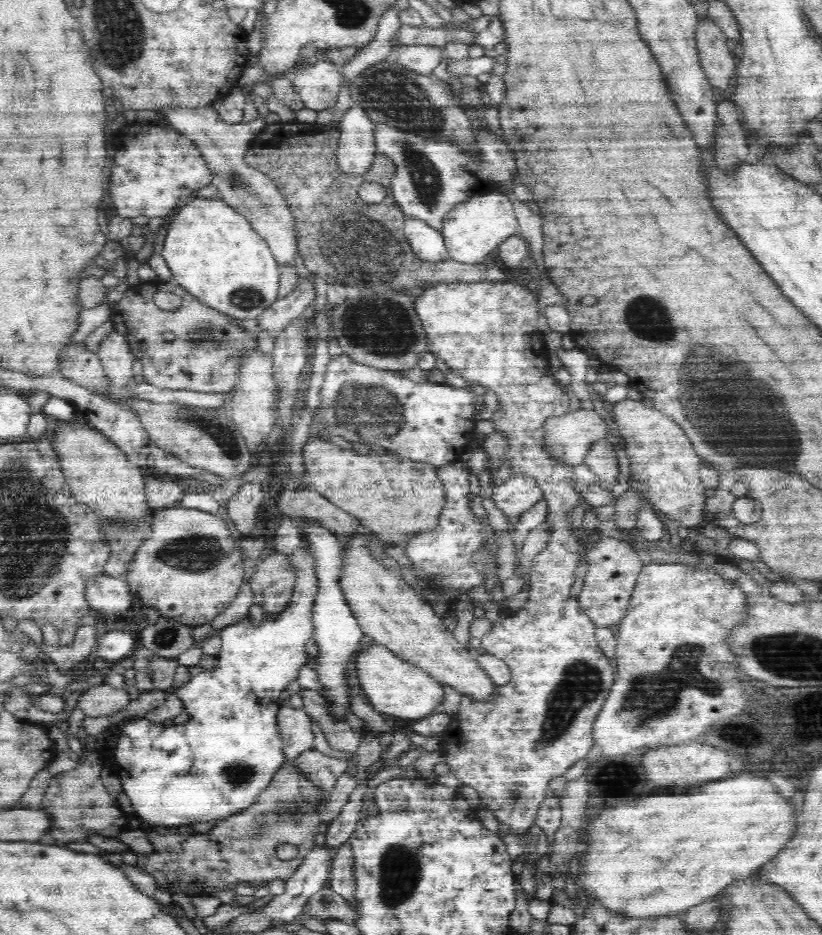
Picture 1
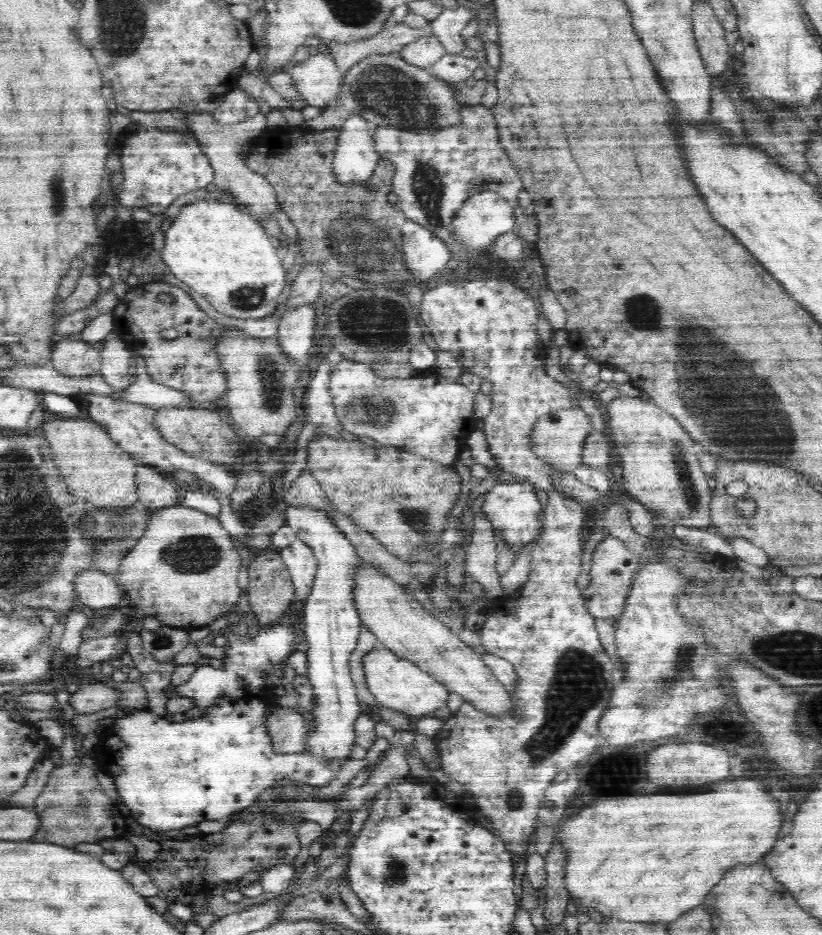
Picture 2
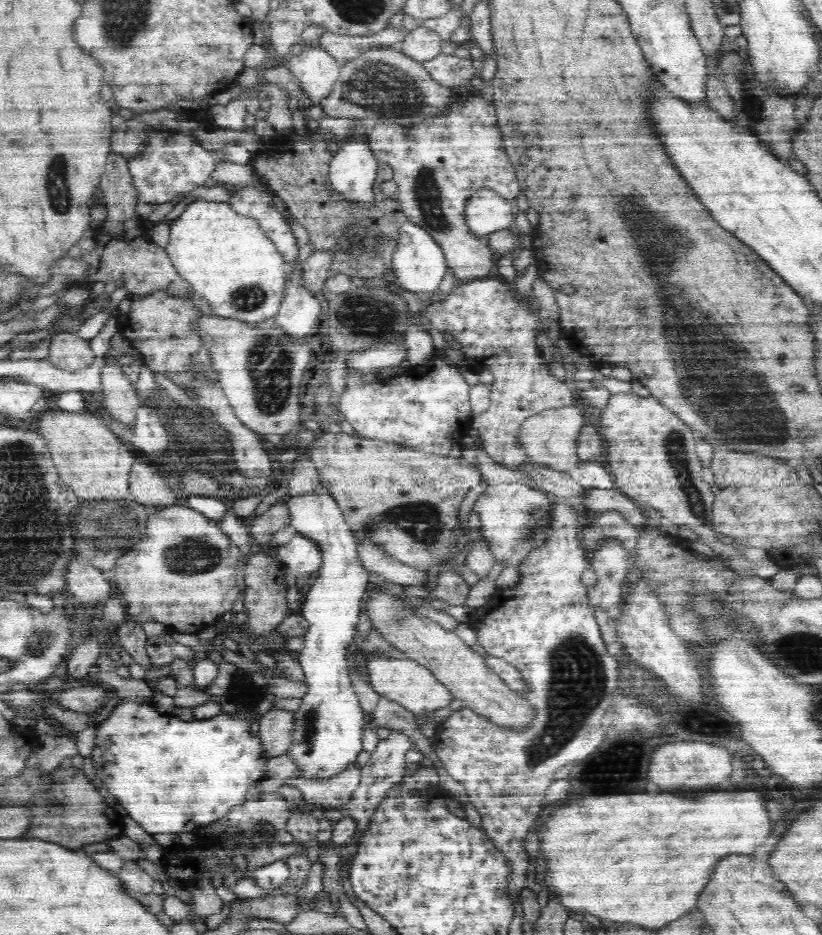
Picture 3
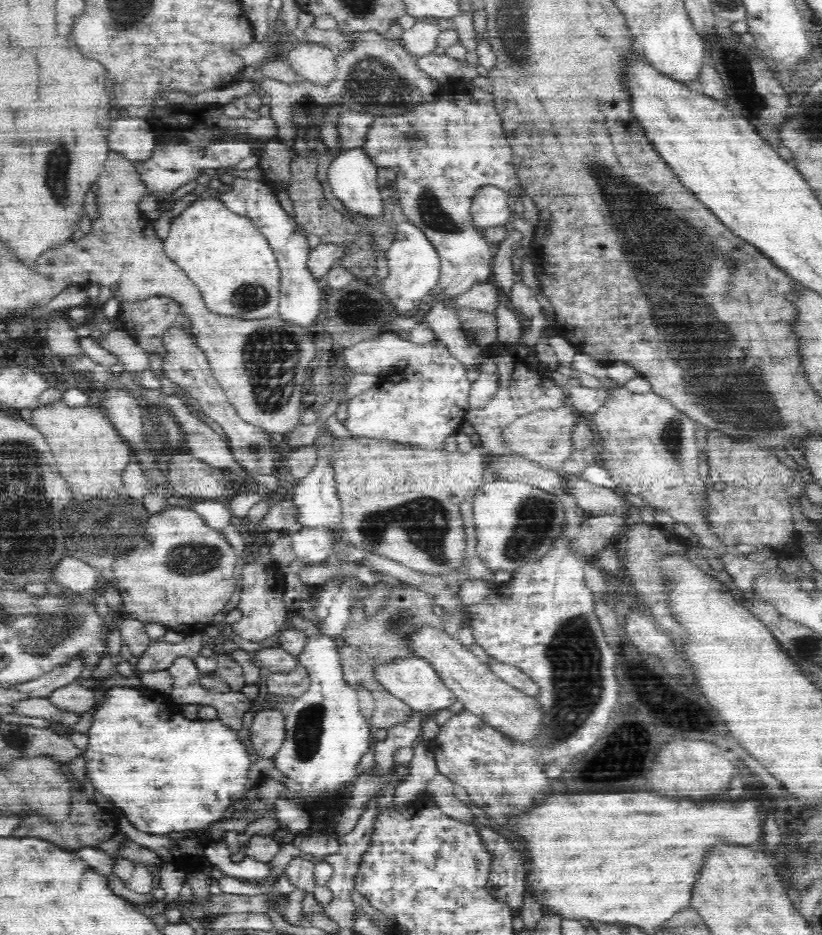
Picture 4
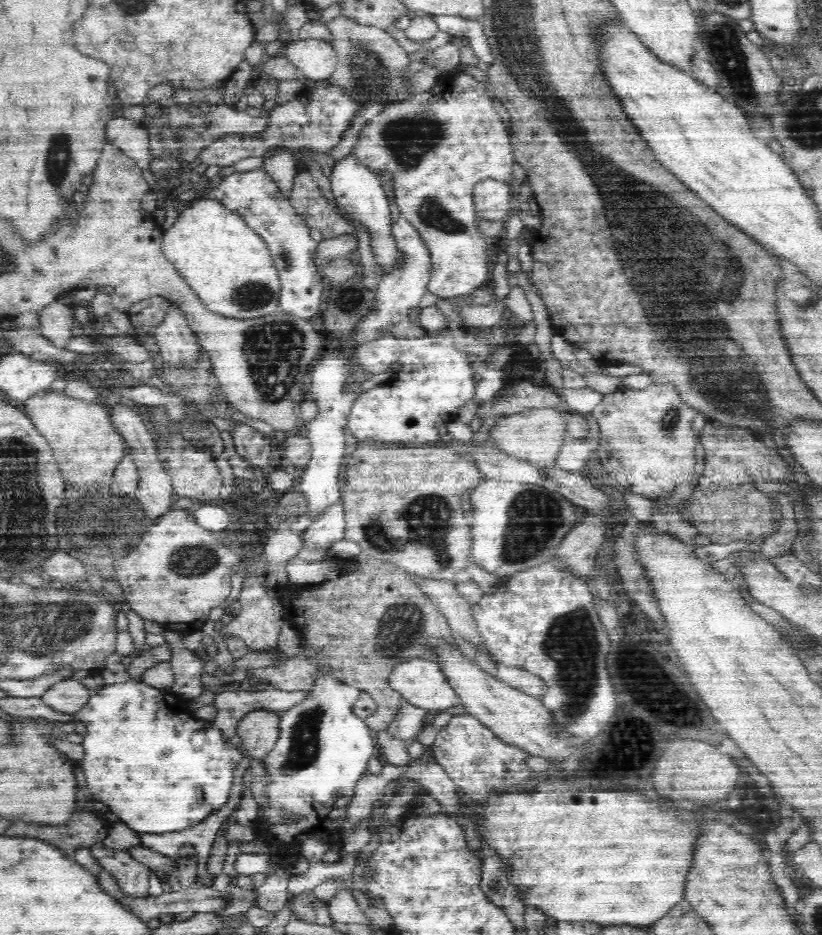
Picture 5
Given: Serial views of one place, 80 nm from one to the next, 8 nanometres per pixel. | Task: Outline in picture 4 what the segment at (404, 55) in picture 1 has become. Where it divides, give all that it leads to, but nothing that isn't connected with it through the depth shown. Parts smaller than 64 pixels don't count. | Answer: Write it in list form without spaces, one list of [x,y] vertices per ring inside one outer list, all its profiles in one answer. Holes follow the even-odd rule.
[[[417,18],[412,28],[403,31],[403,46],[418,57],[429,55],[437,51],[436,39],[440,31],[438,26]]]

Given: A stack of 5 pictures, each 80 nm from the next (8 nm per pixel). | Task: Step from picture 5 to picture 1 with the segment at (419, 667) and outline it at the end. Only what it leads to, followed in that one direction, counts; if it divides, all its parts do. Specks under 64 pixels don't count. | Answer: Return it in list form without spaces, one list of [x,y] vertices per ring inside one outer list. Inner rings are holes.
[[[373,644],[367,649],[360,649],[354,660],[353,677],[356,679],[359,689],[362,691],[365,701],[373,707],[374,710],[386,715],[399,717],[405,720],[418,720],[428,717],[434,709],[443,704],[446,692],[443,683],[434,680],[427,672],[418,668],[415,664],[402,660],[385,646]]]

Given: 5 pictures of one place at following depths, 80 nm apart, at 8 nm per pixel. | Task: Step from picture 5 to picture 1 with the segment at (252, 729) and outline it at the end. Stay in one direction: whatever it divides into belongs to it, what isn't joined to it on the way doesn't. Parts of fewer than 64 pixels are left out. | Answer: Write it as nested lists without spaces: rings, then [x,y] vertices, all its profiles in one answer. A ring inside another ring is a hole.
[[[280,704],[275,728],[277,735],[280,735],[280,749],[285,756],[299,756],[300,752],[314,749],[311,718],[304,710]]]

